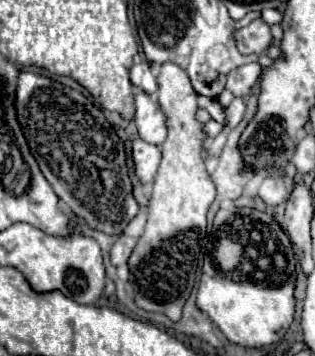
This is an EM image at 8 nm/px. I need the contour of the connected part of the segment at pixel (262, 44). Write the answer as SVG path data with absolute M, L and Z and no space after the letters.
M257 18L249 26L239 28L235 32L235 44L241 54L263 54L271 46L271 30L269 26Z

